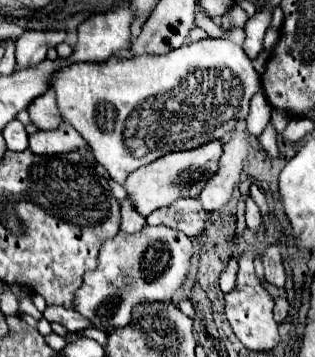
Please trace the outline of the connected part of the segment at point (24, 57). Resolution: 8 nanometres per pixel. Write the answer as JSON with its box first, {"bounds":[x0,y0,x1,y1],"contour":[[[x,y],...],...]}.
{"bounds":[16,32,66,70],"contour":[[[24,32],[16,38],[16,70],[32,68],[46,60],[46,50],[64,42],[66,32]]]}

